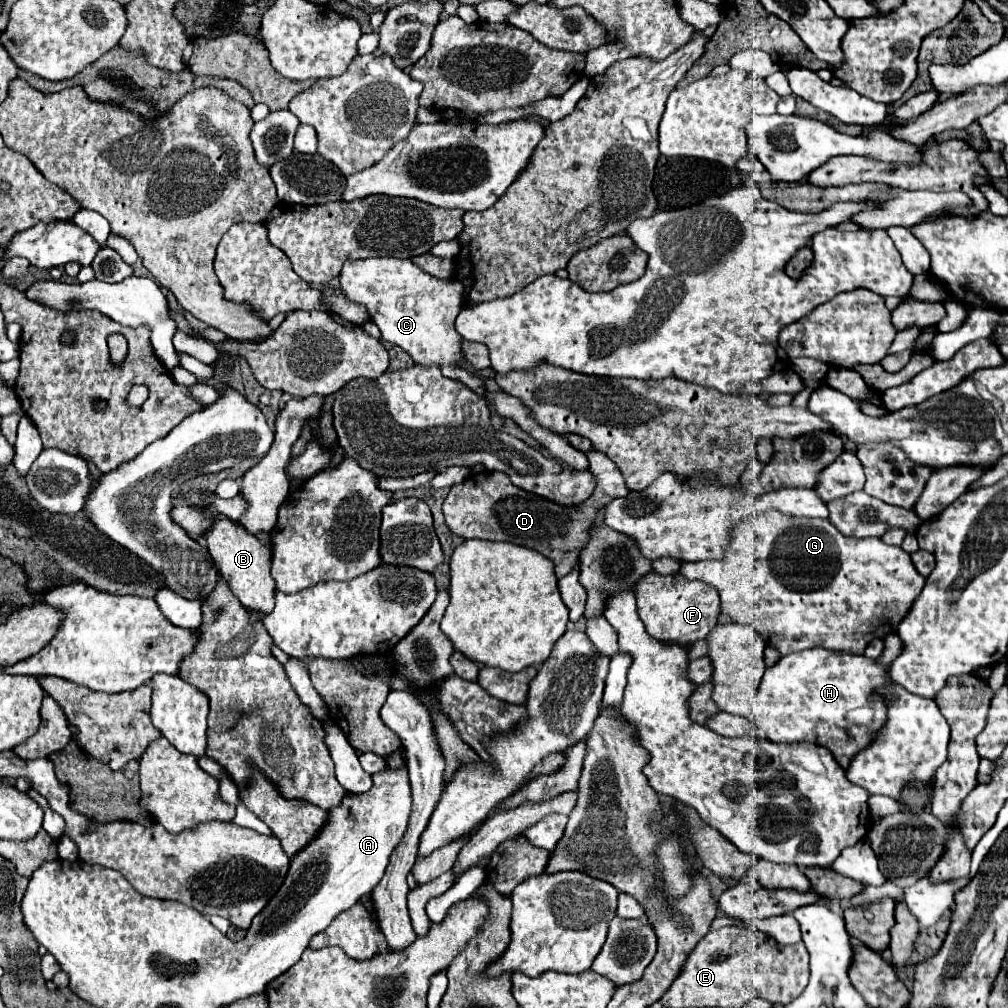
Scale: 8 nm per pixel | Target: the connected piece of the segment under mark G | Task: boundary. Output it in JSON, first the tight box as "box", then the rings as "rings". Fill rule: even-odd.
{"box":[679,512,925,656],"rings":[[[777,512],[745,518],[735,526],[723,560],[685,562],[679,574],[717,588],[721,596],[721,614],[737,624],[753,626],[765,644],[775,648],[781,656],[815,646],[829,652],[863,654],[873,638],[897,632],[897,622],[907,614],[913,598],[925,584],[925,578],[911,566],[909,554],[899,546],[887,546],[879,538],[843,536],[825,518],[787,518]]]}

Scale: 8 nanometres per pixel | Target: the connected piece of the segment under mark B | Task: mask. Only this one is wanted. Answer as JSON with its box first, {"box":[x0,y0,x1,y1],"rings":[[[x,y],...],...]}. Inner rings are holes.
{"box":[203,514,275,614],"rings":[[[217,514],[213,518],[213,524],[209,530],[205,530],[203,538],[207,542],[209,554],[213,556],[219,568],[219,574],[229,584],[229,590],[233,592],[233,596],[249,610],[257,610],[261,614],[267,614],[269,610],[273,610],[275,582],[269,574],[269,550],[263,548],[263,544],[251,532],[243,530],[241,524],[229,520],[223,514]]]}

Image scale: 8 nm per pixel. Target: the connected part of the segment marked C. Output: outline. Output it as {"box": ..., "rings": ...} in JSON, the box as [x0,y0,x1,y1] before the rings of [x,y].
{"box":[339,258,467,368],"rings":[[[369,258],[369,260],[349,260],[339,274],[341,290],[347,300],[363,304],[371,316],[371,322],[381,330],[381,340],[403,348],[417,366],[455,366],[463,368],[467,358],[463,354],[463,338],[455,330],[455,318],[463,308],[463,286],[457,280],[439,280],[423,270],[419,270],[411,260],[399,258]]]}

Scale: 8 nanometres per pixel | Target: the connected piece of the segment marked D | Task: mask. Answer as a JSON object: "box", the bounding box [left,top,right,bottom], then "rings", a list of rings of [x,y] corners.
{"box":[443,450,629,578],"rings":[[[599,450],[587,452],[589,470],[597,478],[595,492],[581,504],[563,506],[551,500],[545,500],[537,494],[525,492],[515,486],[503,472],[479,472],[471,474],[465,482],[453,486],[443,502],[443,514],[447,526],[461,538],[479,538],[479,540],[501,540],[513,542],[527,548],[533,548],[553,560],[557,578],[563,578],[581,562],[581,550],[591,538],[591,526],[599,508],[603,508],[613,498],[629,492],[621,472],[613,462]]]}

